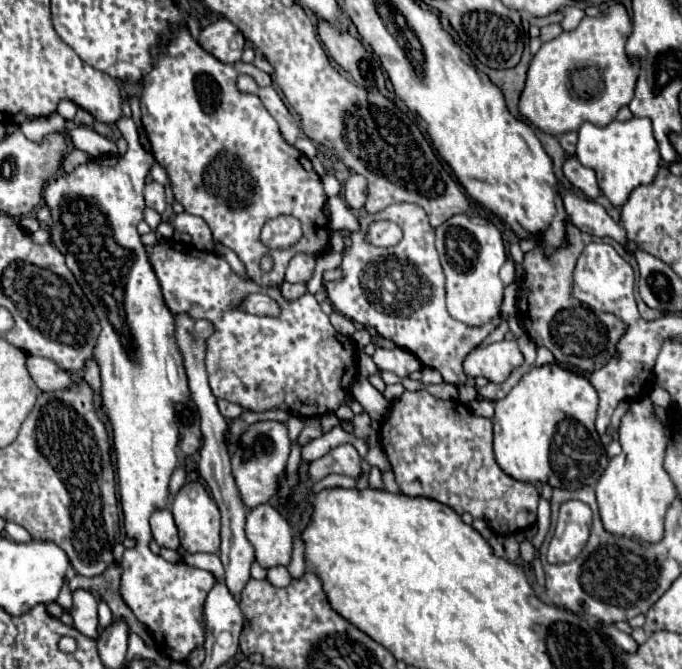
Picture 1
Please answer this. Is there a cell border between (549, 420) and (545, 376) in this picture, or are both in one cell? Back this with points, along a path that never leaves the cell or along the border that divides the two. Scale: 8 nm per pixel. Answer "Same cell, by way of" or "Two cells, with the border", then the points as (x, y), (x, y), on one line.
Same cell, by way of (546, 398)

